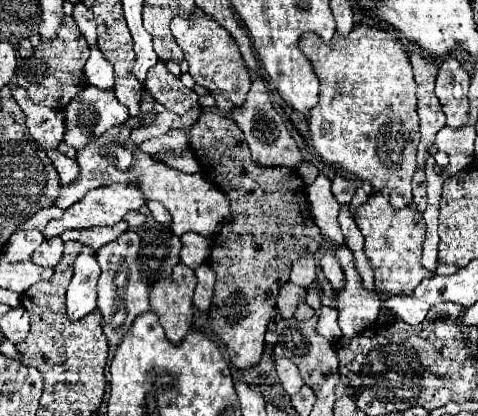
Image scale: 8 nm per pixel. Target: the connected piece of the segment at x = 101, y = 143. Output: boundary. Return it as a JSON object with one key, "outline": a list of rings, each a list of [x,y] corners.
{"outline":[[[120,124],[120,126],[112,126],[98,138],[90,138],[86,146],[76,152],[80,178],[68,186],[62,186],[58,198],[52,204],[66,210],[78,200],[82,200],[84,194],[92,188],[116,184],[116,182],[138,182],[146,200],[158,200],[170,210],[176,236],[182,236],[184,232],[196,232],[214,238],[216,234],[220,234],[222,226],[232,222],[230,198],[226,196],[226,192],[214,182],[210,182],[208,178],[204,178],[202,174],[184,174],[152,160],[148,154],[138,150],[138,146],[132,142],[130,138],[132,130],[134,128],[128,124]]]}

